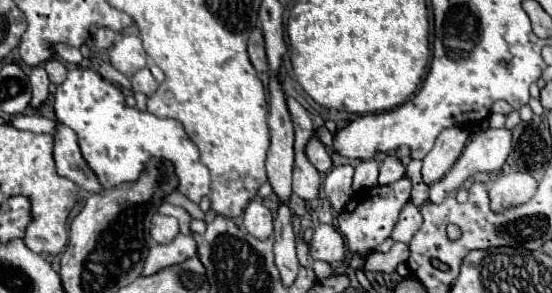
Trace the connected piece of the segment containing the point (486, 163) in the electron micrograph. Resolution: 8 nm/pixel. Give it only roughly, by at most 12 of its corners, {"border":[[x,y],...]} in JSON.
{"border":[[512,130],[474,134],[456,164],[430,186],[442,202],[476,172],[498,172],[512,150]]}

